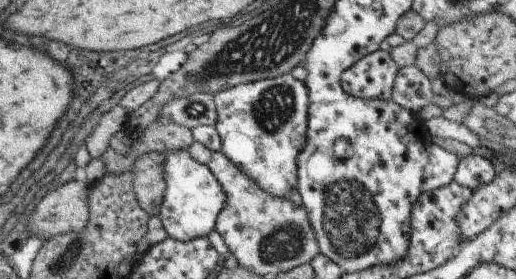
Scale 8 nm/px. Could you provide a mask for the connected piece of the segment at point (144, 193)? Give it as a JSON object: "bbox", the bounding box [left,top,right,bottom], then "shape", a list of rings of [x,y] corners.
{"bbox":[132,152,165,216],"shape":[[[148,152],[136,159],[132,165],[135,175],[133,189],[136,201],[149,216],[161,213],[161,203],[165,196],[165,155],[161,152]]]}

